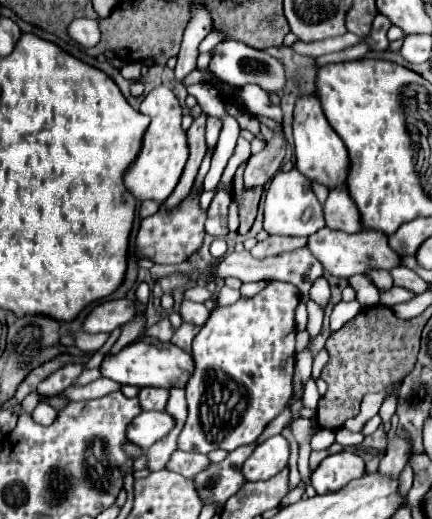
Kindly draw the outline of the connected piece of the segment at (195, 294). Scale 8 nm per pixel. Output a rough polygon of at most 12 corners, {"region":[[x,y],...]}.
{"region":[[203,286],[187,290],[187,300],[207,302],[217,296]]}

